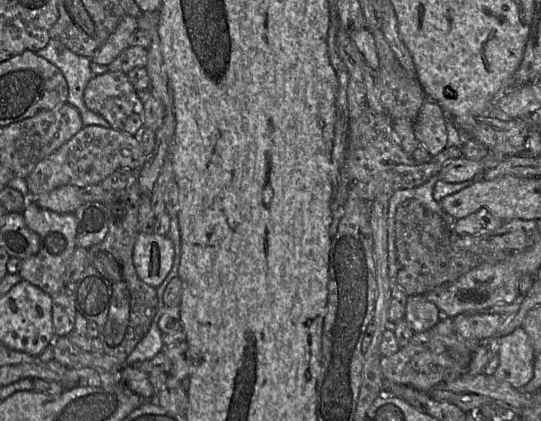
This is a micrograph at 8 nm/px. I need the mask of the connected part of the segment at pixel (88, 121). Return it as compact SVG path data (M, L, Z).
M52 38L45 48L35 53L61 70L69 88L67 103L78 109L84 126L98 125L110 128L102 116L88 109L84 103L84 90L95 76L90 68L92 60L73 53L60 41Z

